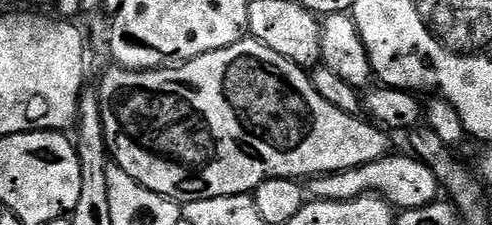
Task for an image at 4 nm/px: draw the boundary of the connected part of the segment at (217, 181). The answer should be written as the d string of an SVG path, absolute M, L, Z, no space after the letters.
M245 37L240 43L234 43L225 49L205 53L201 57L191 59L188 63L180 63L177 67L159 67L155 71L131 71L127 67L118 65L112 68L112 71L97 84L110 158L118 170L129 173L134 183L145 185L145 189L163 195L167 199L174 199L180 205L193 201L205 201L207 198L248 194L271 178L299 181L303 179L302 175L307 175L306 177L331 175L334 171L353 169L377 161L389 151L387 147L389 135L384 128L372 125L366 118L359 115L341 113L336 107L329 105L329 101L325 101L325 97L321 97L321 93L313 89L310 74L304 68L281 57L281 53L273 53L273 49L269 49L264 43L258 43L256 39L250 37Z

